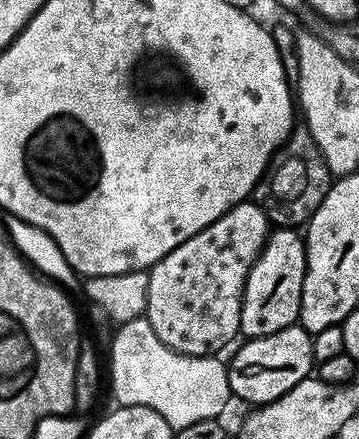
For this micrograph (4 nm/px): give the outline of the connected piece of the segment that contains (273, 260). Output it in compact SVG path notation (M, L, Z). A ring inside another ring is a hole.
M292 227L270 230L269 240L251 265L251 273L247 273L243 289L240 334L245 339L258 339L279 333L279 329L287 329L300 320L306 269L307 257L302 232Z

